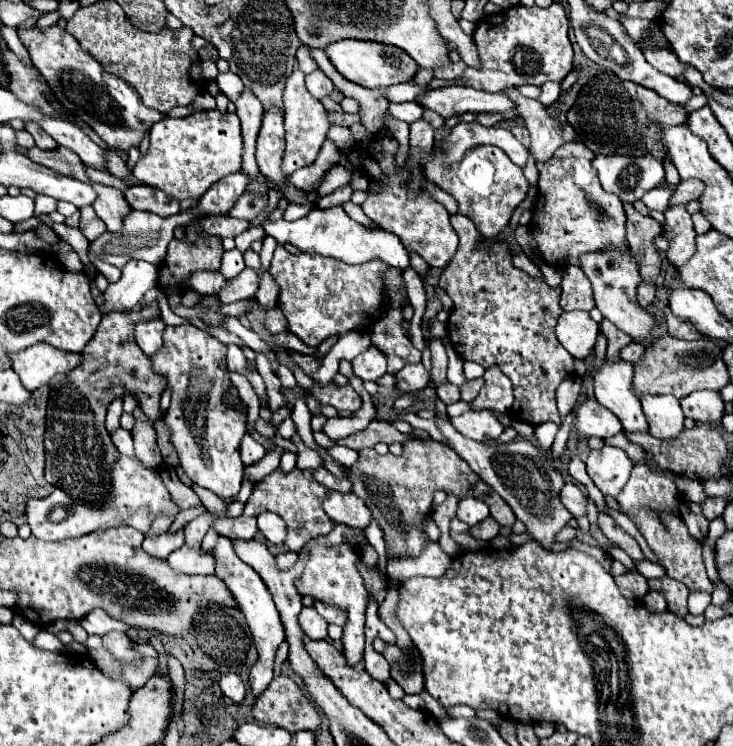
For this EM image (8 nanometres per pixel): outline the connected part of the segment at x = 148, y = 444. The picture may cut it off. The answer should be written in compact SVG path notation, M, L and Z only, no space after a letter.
M136 421L132 430L135 456L147 467L159 470L163 458L157 445L157 435L151 424Z

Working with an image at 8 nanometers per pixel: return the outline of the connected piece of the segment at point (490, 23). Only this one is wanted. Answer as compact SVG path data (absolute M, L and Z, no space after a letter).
M551 4L549 8L511 6L501 14L485 16L477 22L473 34L481 64L477 68L467 66L459 84L501 92L523 84L541 86L547 80L553 80L555 74L569 74L573 70L573 48L567 32L569 20L561 4Z

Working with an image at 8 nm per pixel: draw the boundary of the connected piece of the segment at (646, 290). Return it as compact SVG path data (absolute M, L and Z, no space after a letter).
M643 280L637 288L637 300L643 308L647 308L655 298L655 282L653 280Z

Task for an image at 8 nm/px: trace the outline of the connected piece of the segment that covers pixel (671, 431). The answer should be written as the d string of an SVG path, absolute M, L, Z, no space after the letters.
M643 394L641 398L649 434L661 440L675 438L683 430L683 410L673 394Z

